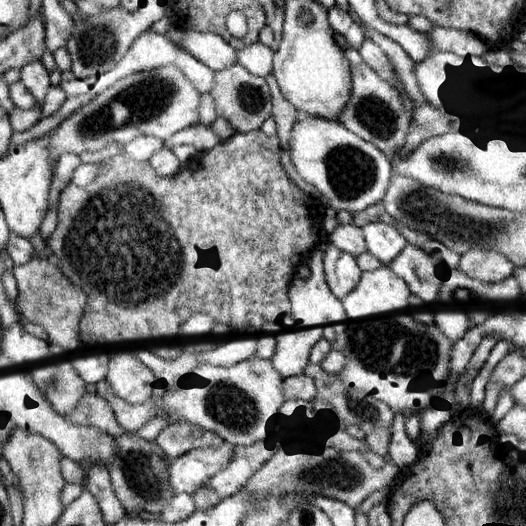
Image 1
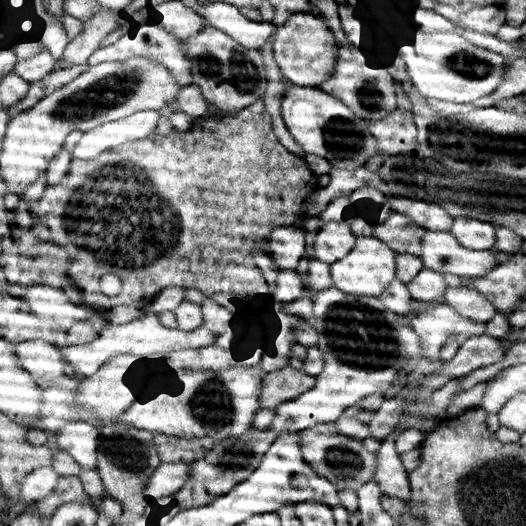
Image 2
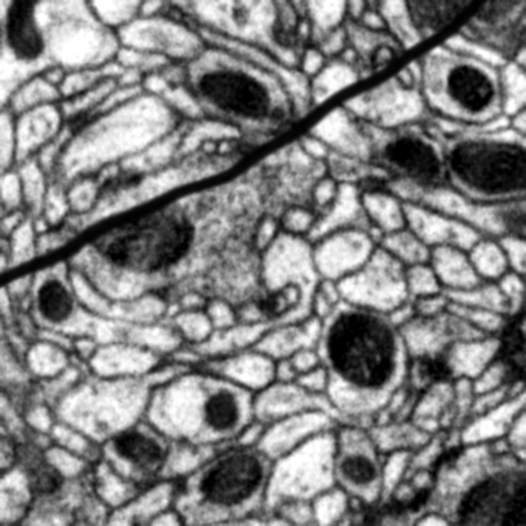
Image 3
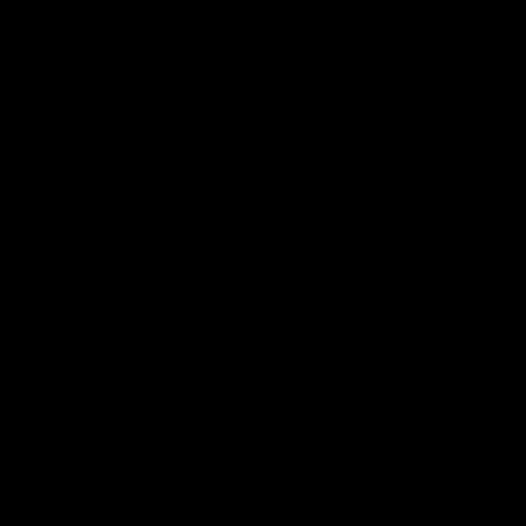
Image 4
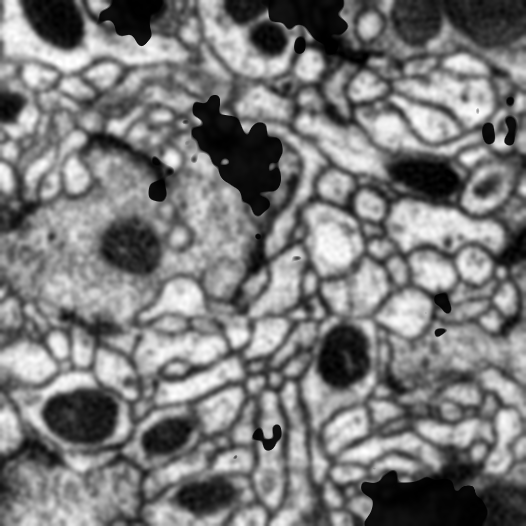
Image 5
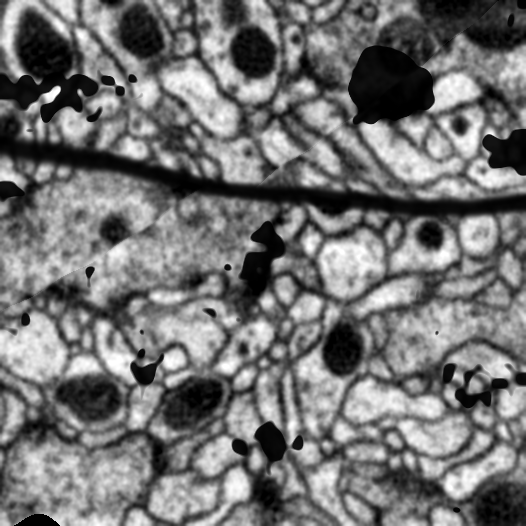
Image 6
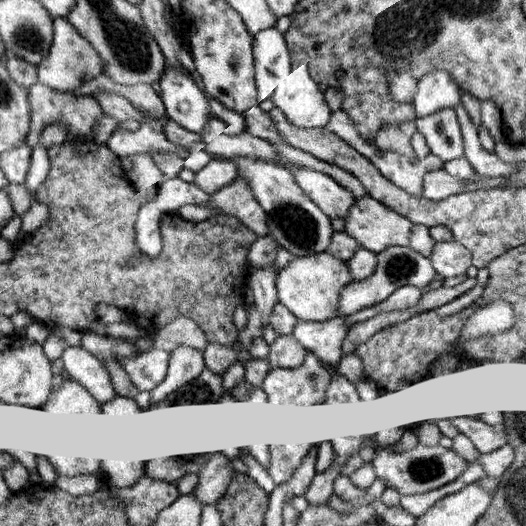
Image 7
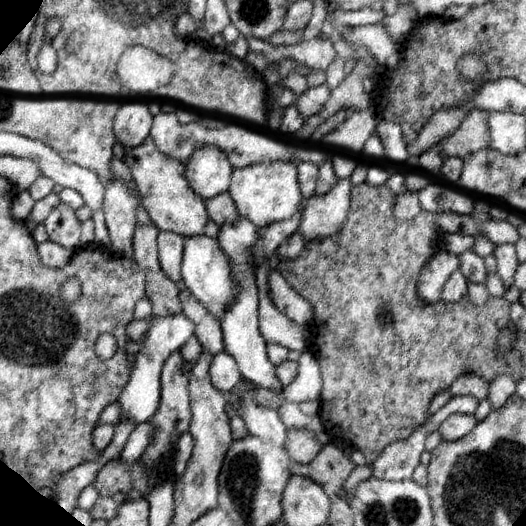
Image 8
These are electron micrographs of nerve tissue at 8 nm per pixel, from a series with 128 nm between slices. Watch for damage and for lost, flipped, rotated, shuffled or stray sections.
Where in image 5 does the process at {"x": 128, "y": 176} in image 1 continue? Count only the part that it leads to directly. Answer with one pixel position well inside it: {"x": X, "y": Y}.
{"x": 102, "y": 258}

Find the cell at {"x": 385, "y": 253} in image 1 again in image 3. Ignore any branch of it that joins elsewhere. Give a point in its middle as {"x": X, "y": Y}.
{"x": 383, "y": 209}

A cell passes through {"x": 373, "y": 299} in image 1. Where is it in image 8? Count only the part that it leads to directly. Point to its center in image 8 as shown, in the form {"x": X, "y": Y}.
{"x": 263, "y": 191}

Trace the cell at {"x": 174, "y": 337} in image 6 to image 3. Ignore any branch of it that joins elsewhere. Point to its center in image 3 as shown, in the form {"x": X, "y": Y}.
{"x": 195, "y": 325}

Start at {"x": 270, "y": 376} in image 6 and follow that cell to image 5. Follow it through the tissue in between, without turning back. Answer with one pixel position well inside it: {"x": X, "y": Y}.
{"x": 270, "y": 480}

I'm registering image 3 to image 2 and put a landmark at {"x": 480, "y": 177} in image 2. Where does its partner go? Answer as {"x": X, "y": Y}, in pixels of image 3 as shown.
{"x": 503, "y": 198}

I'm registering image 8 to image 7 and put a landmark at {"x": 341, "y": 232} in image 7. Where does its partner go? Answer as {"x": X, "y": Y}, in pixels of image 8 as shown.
{"x": 201, "y": 206}

